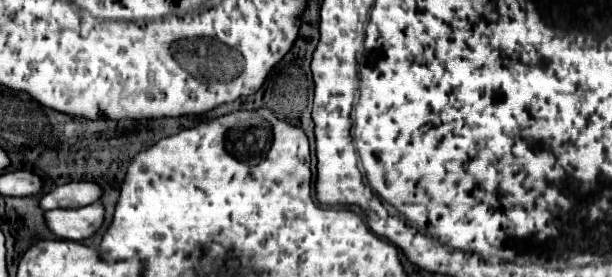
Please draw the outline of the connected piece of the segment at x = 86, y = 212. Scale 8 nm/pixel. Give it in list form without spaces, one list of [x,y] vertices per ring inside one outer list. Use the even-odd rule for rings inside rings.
[[[94,202],[76,210],[50,210],[46,212],[46,224],[64,240],[86,240],[94,236],[104,222],[104,206]]]

